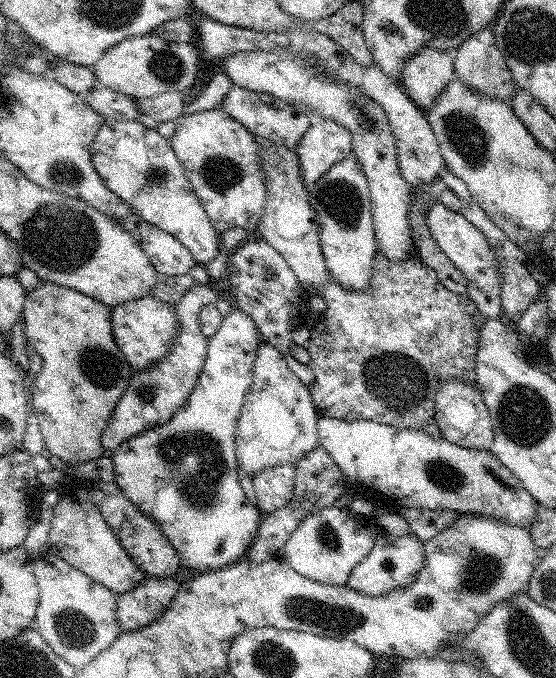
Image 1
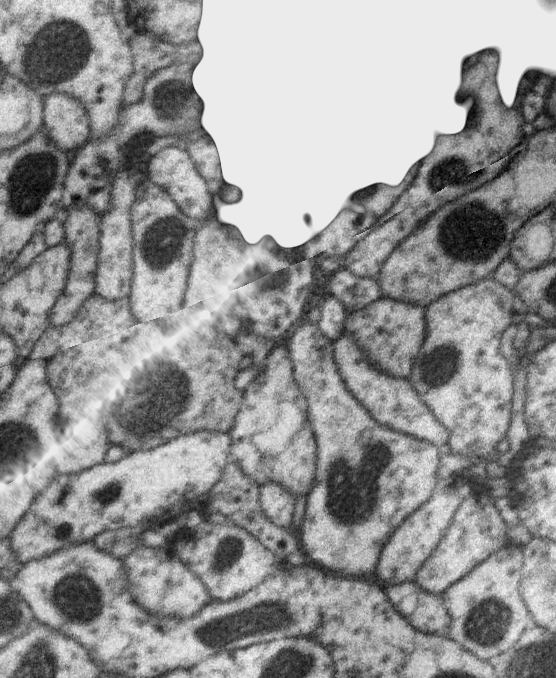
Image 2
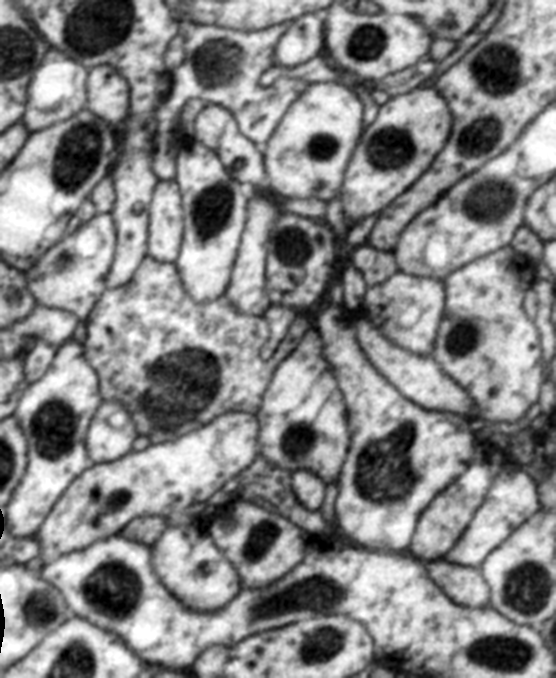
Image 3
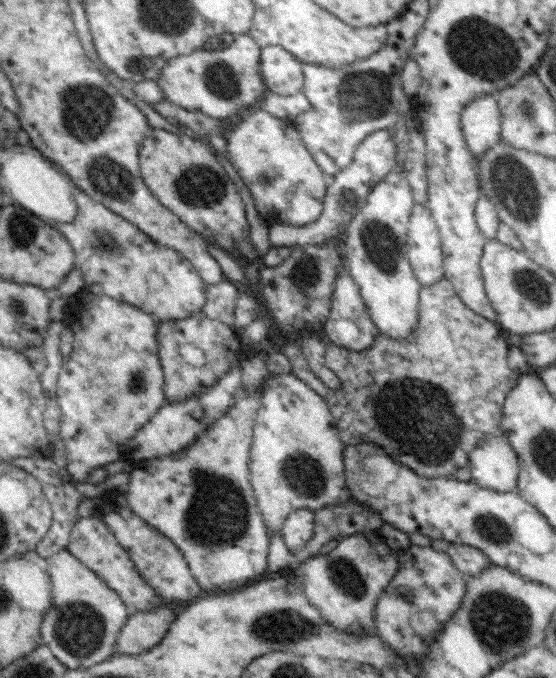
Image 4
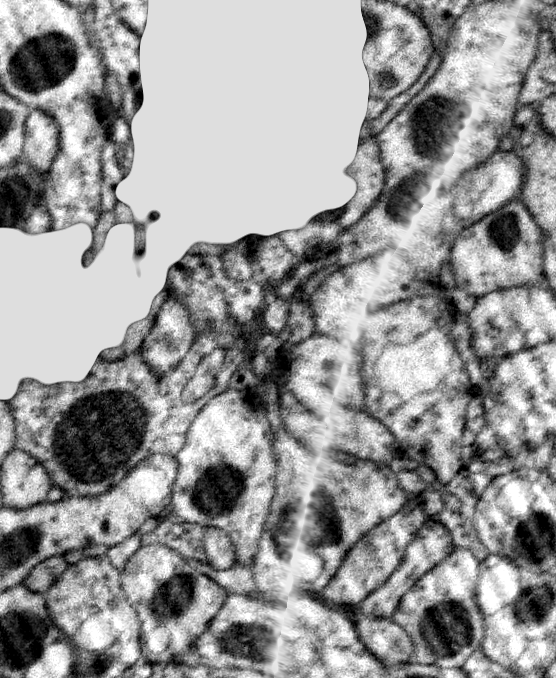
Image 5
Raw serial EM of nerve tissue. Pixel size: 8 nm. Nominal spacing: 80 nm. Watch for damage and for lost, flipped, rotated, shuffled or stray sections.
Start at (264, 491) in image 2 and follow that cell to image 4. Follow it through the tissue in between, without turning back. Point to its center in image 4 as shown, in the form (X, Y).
(296, 532)

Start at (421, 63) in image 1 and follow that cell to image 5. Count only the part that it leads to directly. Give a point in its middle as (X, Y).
(41, 132)

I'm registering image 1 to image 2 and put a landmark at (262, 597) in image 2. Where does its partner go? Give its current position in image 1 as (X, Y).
(298, 589)

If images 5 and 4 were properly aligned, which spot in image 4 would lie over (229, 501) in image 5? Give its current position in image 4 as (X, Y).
(291, 487)

